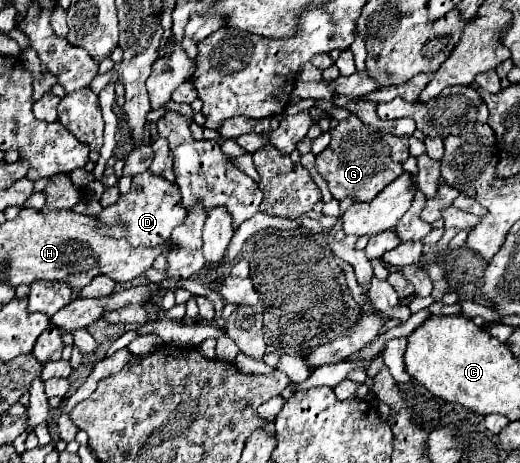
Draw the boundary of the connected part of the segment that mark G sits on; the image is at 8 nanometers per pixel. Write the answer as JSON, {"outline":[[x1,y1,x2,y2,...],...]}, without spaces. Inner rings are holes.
{"outline":[[354,113,346,119,342,119,338,123,338,127,330,131,330,135,332,135,332,141,330,141,328,149,322,151,320,155,316,155,316,169,326,179,334,199,352,197,354,201,372,201,388,183,392,183,404,171,402,163,410,157,408,137,396,137,396,135,388,135,388,133,378,133,378,129,366,129,366,125,362,125,362,121,358,117,354,117]]}

